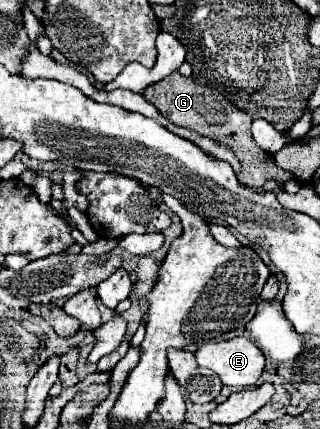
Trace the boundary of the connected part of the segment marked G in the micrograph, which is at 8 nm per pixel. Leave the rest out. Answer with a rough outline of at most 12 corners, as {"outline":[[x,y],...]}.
{"outline":[[171,73],[143,97],[171,123],[229,147],[241,185],[293,179],[251,137],[251,117]]}

